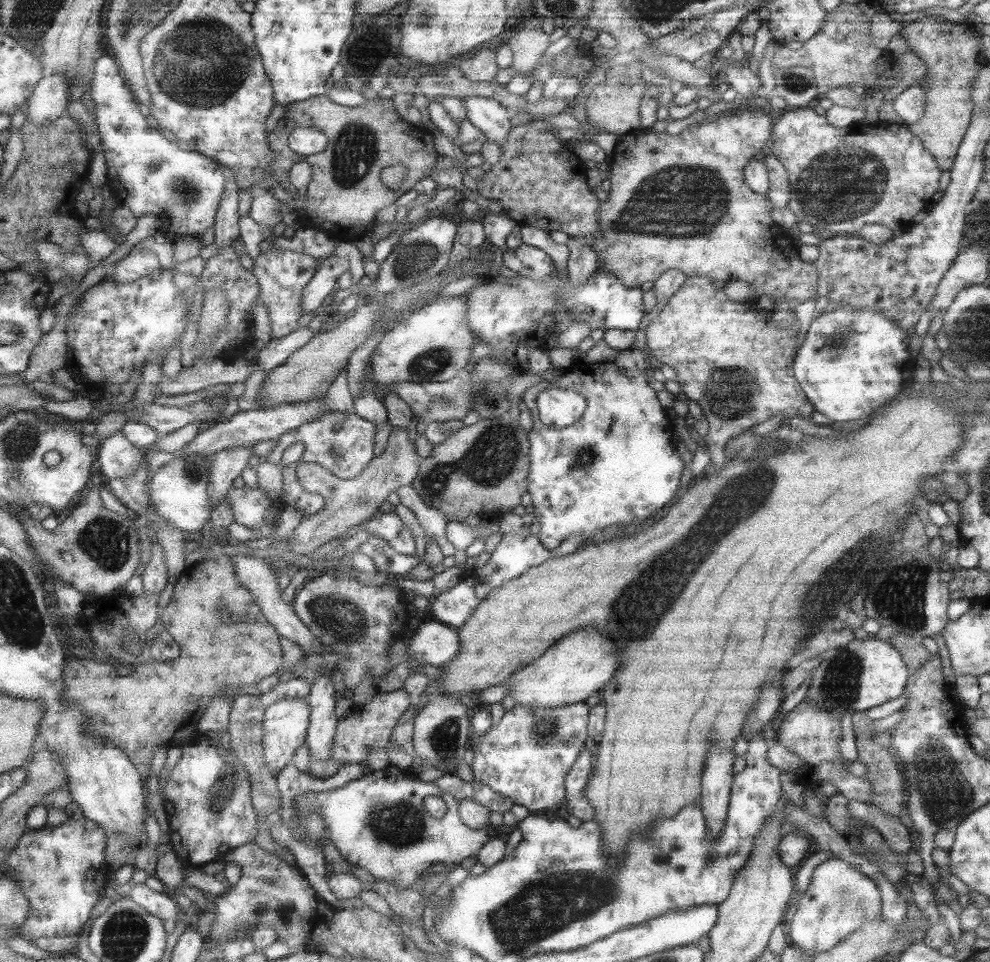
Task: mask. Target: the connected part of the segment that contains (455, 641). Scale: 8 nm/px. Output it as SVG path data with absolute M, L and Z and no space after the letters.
M424 618L408 641L407 651L410 659L437 667L449 664L461 648L458 628L430 618Z

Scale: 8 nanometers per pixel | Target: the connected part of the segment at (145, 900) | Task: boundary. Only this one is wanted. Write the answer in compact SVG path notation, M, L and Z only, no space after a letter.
M145 883L132 885L132 887L128 897L161 921L177 920L181 915L180 906L166 893L157 893L149 889Z

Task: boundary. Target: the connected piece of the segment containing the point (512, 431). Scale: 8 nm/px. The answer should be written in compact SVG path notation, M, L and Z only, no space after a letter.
M480 419L471 426L461 428L445 443L433 446L430 455L423 459L413 485L423 500L443 512L449 522L464 522L469 516L477 514L510 513L515 506L521 505L523 494L528 492L530 448L529 434L517 422L501 426L501 420Z

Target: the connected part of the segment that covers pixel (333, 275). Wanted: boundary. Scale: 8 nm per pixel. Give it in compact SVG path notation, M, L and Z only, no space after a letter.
M340 256L321 260L313 280L305 287L302 296L302 316L308 312L319 310L329 294L339 288L342 275L348 276L350 261Z

